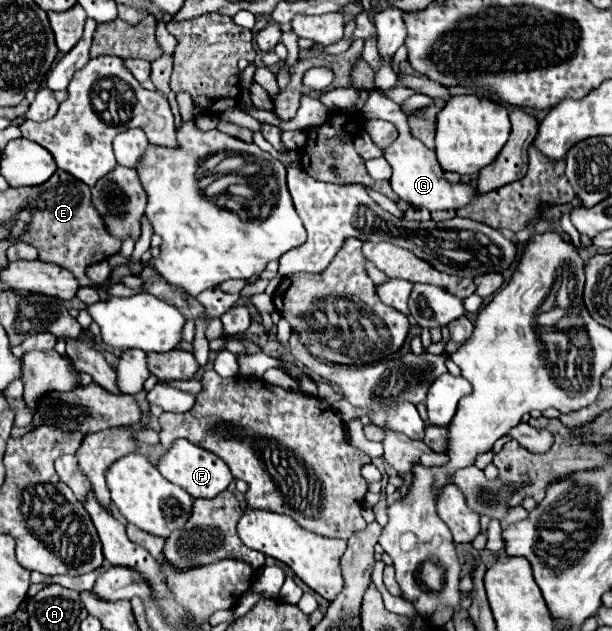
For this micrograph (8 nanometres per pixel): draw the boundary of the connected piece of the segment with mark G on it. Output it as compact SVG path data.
M402 113L402 119L396 123L396 129L398 129L398 139L390 147L384 149L384 159L392 167L390 185L392 185L394 193L400 195L402 201L410 203L412 207L426 207L428 211L436 211L436 209L462 207L462 205L470 203L472 197L478 195L478 191L470 185L448 183L444 179L444 171L438 167L436 153L432 149L428 149L426 145L422 145L416 137L410 135L406 113Z

